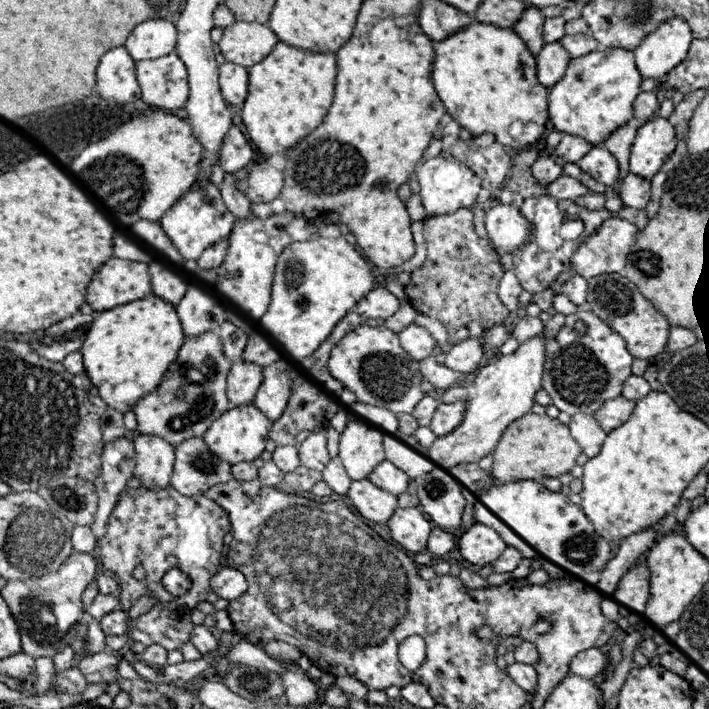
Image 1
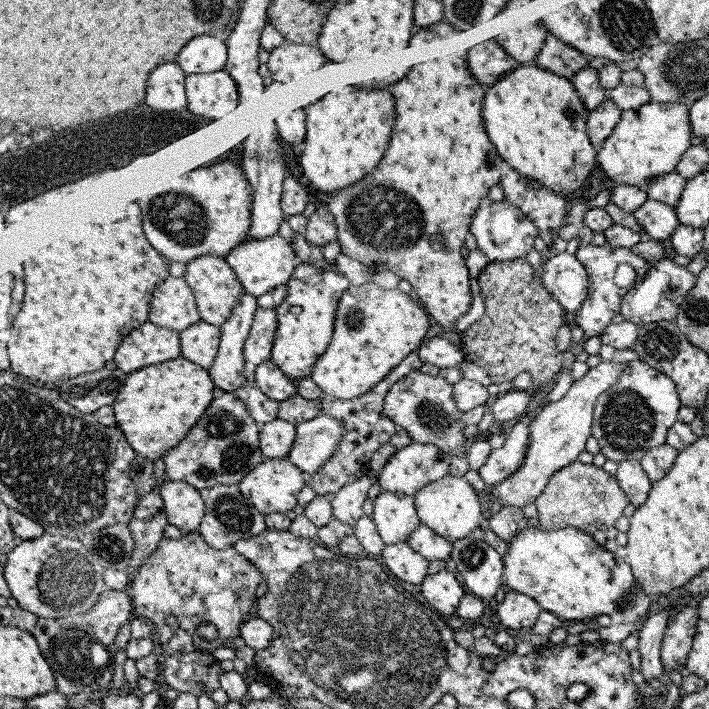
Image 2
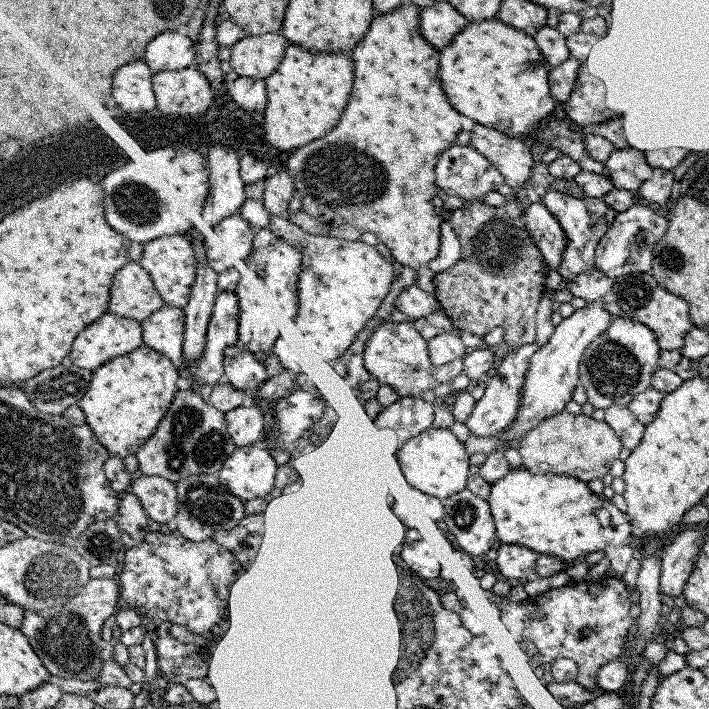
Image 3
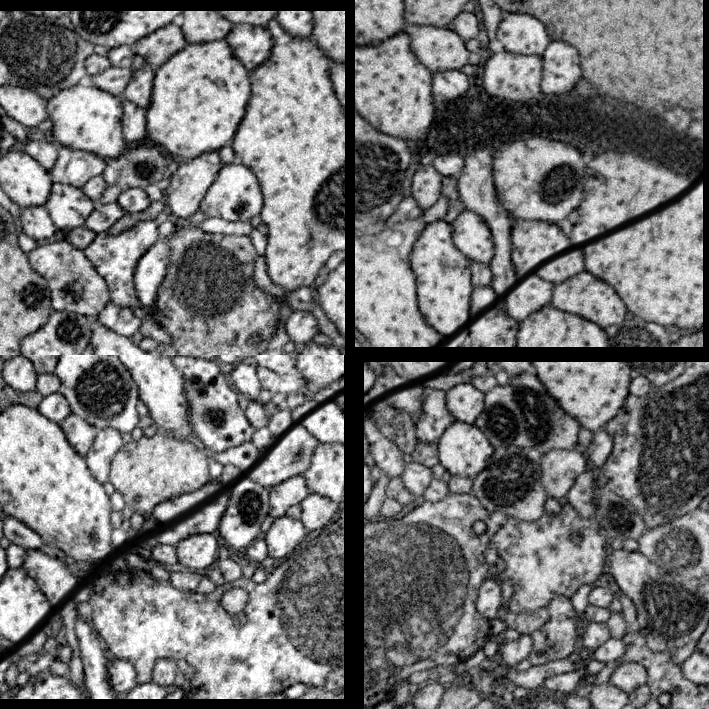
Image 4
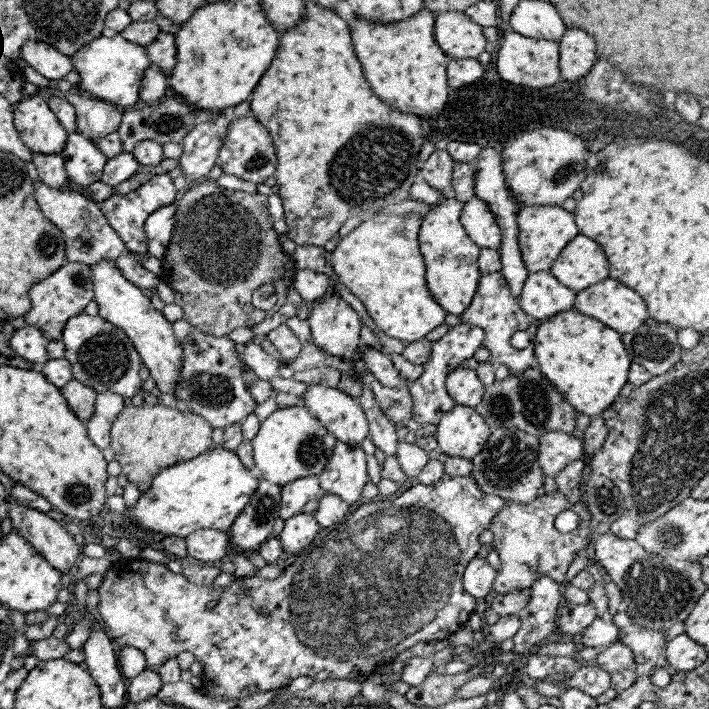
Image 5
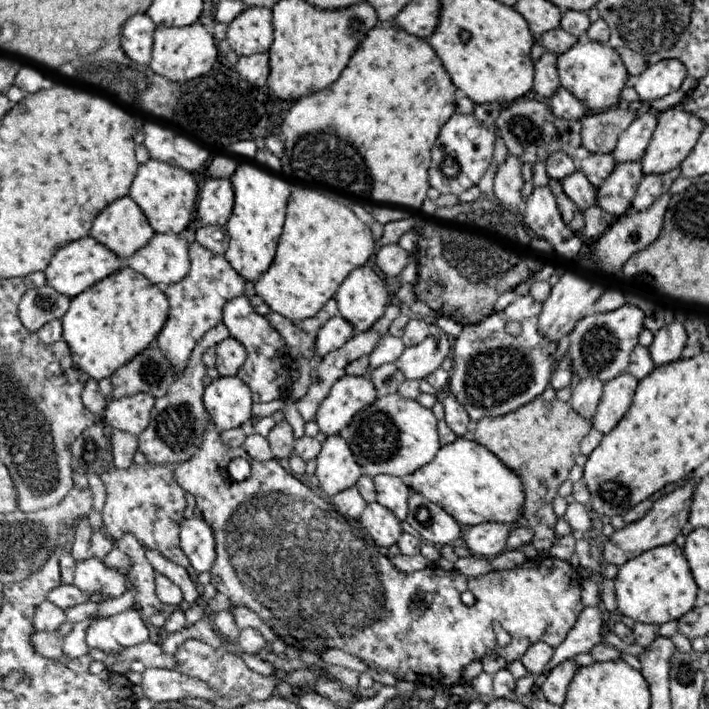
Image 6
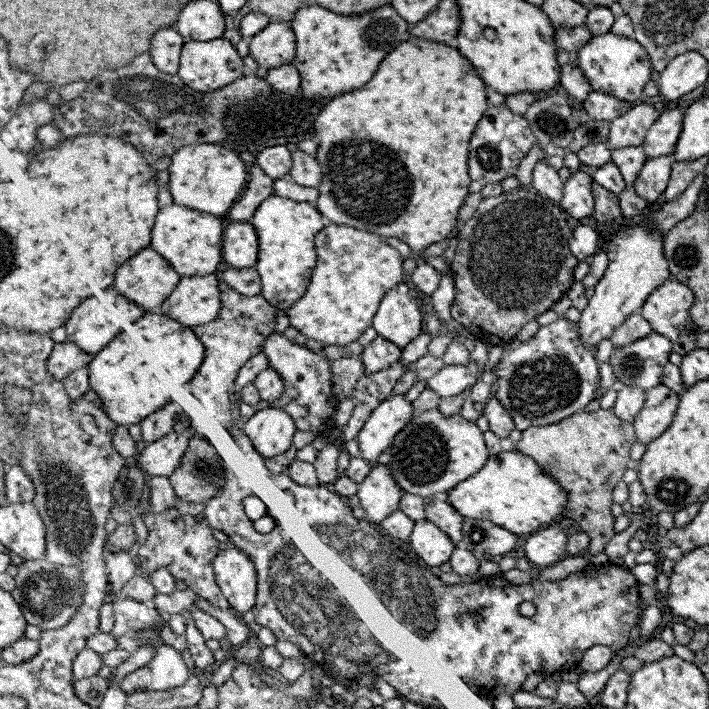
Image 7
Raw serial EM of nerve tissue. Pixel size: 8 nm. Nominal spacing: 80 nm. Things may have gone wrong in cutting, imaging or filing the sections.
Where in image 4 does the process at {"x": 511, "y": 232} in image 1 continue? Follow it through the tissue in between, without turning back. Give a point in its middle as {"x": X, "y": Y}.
{"x": 150, "y": 271}

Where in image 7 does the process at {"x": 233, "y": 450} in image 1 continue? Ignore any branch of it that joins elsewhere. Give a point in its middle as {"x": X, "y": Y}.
{"x": 272, "y": 430}

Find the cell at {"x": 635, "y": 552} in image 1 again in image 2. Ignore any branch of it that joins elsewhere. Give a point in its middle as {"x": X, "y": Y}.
{"x": 650, "y": 635}

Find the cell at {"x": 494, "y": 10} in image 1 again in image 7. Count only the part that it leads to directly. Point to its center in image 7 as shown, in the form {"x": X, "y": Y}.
{"x": 565, "y": 13}

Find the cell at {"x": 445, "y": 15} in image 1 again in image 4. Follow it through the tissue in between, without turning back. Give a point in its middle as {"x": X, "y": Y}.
{"x": 250, "y": 46}

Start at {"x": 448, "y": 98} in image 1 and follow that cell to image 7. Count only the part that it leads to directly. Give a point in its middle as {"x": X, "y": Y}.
{"x": 513, "y": 44}

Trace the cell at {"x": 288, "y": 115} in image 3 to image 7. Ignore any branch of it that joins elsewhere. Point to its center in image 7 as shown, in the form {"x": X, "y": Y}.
{"x": 339, "y": 54}

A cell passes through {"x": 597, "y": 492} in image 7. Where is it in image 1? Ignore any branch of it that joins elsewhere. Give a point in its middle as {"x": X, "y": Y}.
{"x": 537, "y": 447}

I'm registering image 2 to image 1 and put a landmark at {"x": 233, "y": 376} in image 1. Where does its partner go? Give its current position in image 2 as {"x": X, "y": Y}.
{"x": 264, "y": 434}

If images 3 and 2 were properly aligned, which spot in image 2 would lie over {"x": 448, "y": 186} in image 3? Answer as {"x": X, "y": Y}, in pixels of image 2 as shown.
{"x": 481, "y": 237}

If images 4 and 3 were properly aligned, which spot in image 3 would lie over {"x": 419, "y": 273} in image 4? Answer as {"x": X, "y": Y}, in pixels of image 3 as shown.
{"x": 288, "y": 277}

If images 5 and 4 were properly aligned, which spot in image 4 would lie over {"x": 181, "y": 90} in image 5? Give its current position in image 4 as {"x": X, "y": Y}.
{"x": 162, "y": 132}

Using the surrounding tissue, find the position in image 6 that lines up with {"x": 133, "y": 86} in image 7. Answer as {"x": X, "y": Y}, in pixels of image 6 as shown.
{"x": 102, "y": 72}

